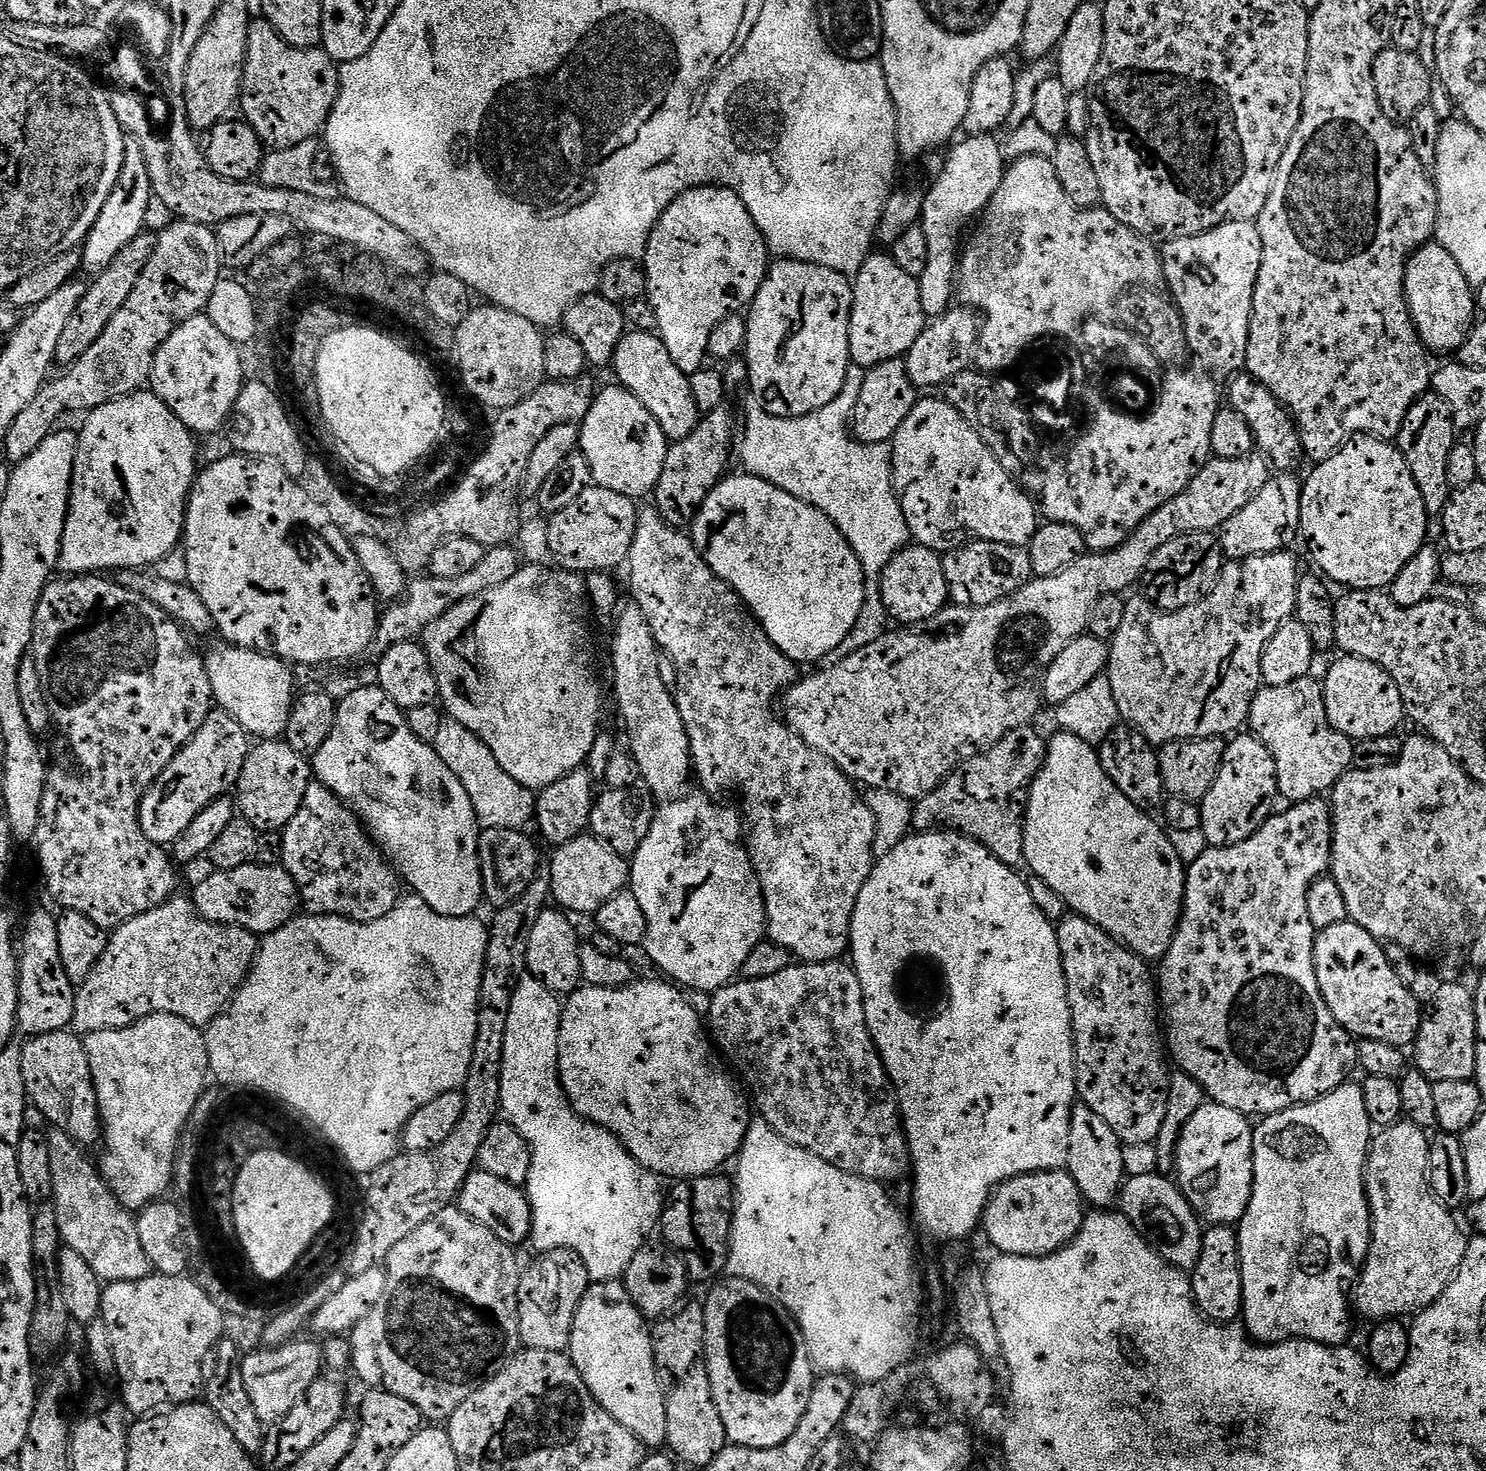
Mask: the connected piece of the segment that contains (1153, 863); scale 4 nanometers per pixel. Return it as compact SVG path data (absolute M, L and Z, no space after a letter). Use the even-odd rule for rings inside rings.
M1063 730L1056 732L1057 736L1053 740L1049 739L1044 753L1044 764L1032 781L1031 788L1026 793L1026 807L1024 809L1024 864L1029 868L1050 891L1056 896L1064 899L1064 904L1075 915L1086 918L1094 922L1106 934L1110 934L1119 944L1135 952L1141 960L1145 962L1163 961L1164 955L1168 953L1168 947L1171 944L1172 937L1183 911L1184 901L1184 878L1186 875L1186 864L1180 860L1178 851L1171 845L1169 833L1165 831L1159 823L1155 824L1153 818L1147 811L1130 802L1130 799L1122 794L1115 782L1108 776L1101 757L1092 753L1093 747L1080 737L1073 733Z

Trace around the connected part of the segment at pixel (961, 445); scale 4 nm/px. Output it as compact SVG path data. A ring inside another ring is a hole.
M934 394L925 395L928 396L925 400L924 397L917 399L890 441L892 487L900 500L911 539L941 554L973 540L1009 544L1015 548L1028 546L1038 529L1038 508L1033 497L1028 497L1012 481L1013 473L1001 466L959 409L939 395L930 395Z

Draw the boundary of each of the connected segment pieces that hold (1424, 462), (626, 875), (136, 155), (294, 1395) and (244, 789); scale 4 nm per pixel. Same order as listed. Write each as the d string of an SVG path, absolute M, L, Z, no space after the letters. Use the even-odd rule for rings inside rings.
M1429 390L1416 399L1414 406L1410 406L1400 427L1400 435L1394 440L1402 458L1406 458L1406 466L1410 466L1410 474L1414 474L1414 482L1418 482L1422 502L1432 518L1443 513L1448 501L1450 485L1446 474L1446 462L1450 458L1450 450L1458 443L1456 435L1458 429L1446 398L1442 398L1434 390Z
M591 834L574 838L559 845L552 856L546 879L550 885L550 896L565 913L596 913L602 905L610 902L614 894L625 891L630 884L630 864L625 857L608 848Z
M130 120L121 121L122 129L127 137L125 146L125 158L121 170L120 182L110 198L102 208L102 214L96 219L94 227L82 246L81 265L87 268L96 268L101 272L108 268L110 262L124 245L129 244L138 235L143 233L144 222L150 208L150 200L154 198L154 181L146 166L145 155L142 152L142 142L133 131ZM126 182L132 182L132 187L125 186Z
M291 1342L271 1350L252 1352L242 1360L242 1382L246 1382L246 1394L250 1394L250 1402L254 1402L254 1410L258 1418L265 1422L283 1420L298 1402L304 1399L315 1380L321 1379L320 1348L316 1344L298 1344Z
M283 739L266 740L249 751L242 766L238 785L238 808L243 819L249 820L260 832L283 830L298 814L306 798L308 785L313 783L314 773L305 753L294 750Z

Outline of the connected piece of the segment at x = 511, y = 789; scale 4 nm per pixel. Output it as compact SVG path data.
M447 723L438 730L435 750L438 758L446 762L454 770L454 778L466 786L466 794L470 794L470 802L474 806L476 822L481 829L486 828L519 828L525 827L527 820L533 819L536 810L537 793L531 788L523 788L502 766L498 766L498 758L487 750L475 752L472 748L448 748L450 728Z

